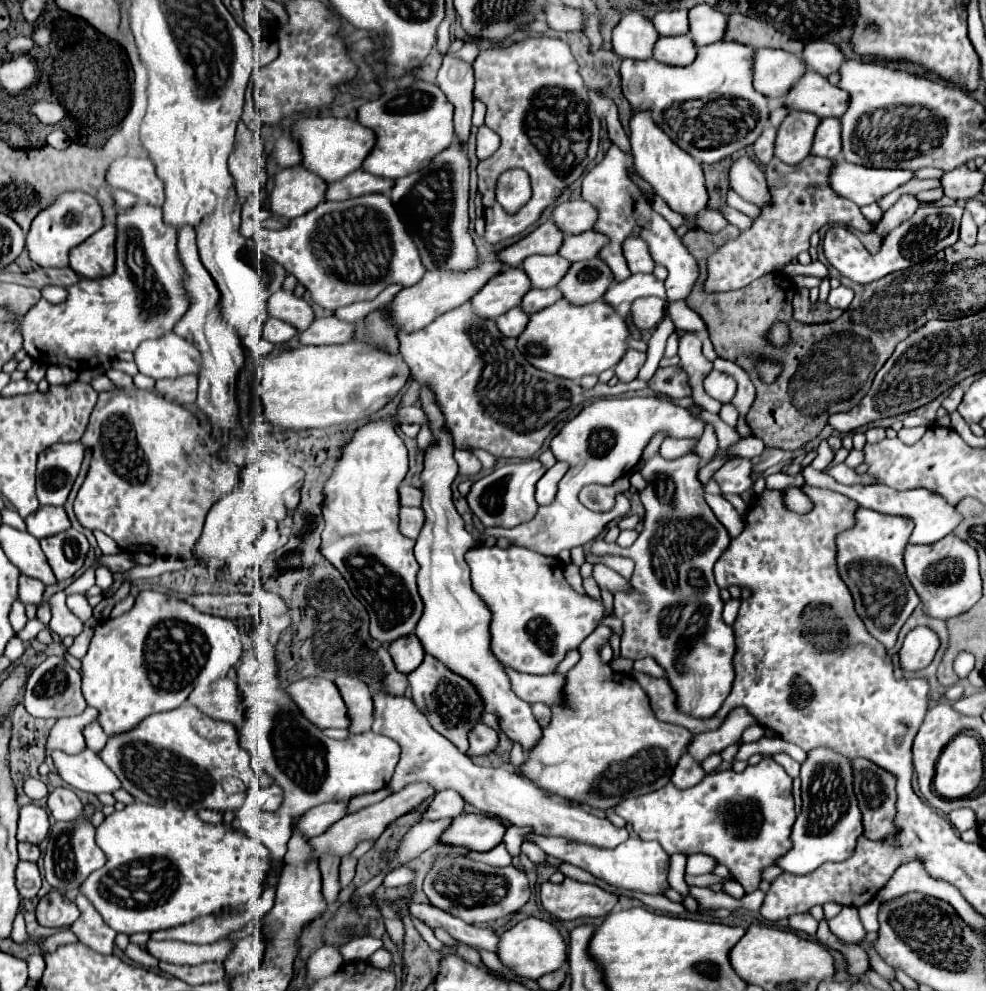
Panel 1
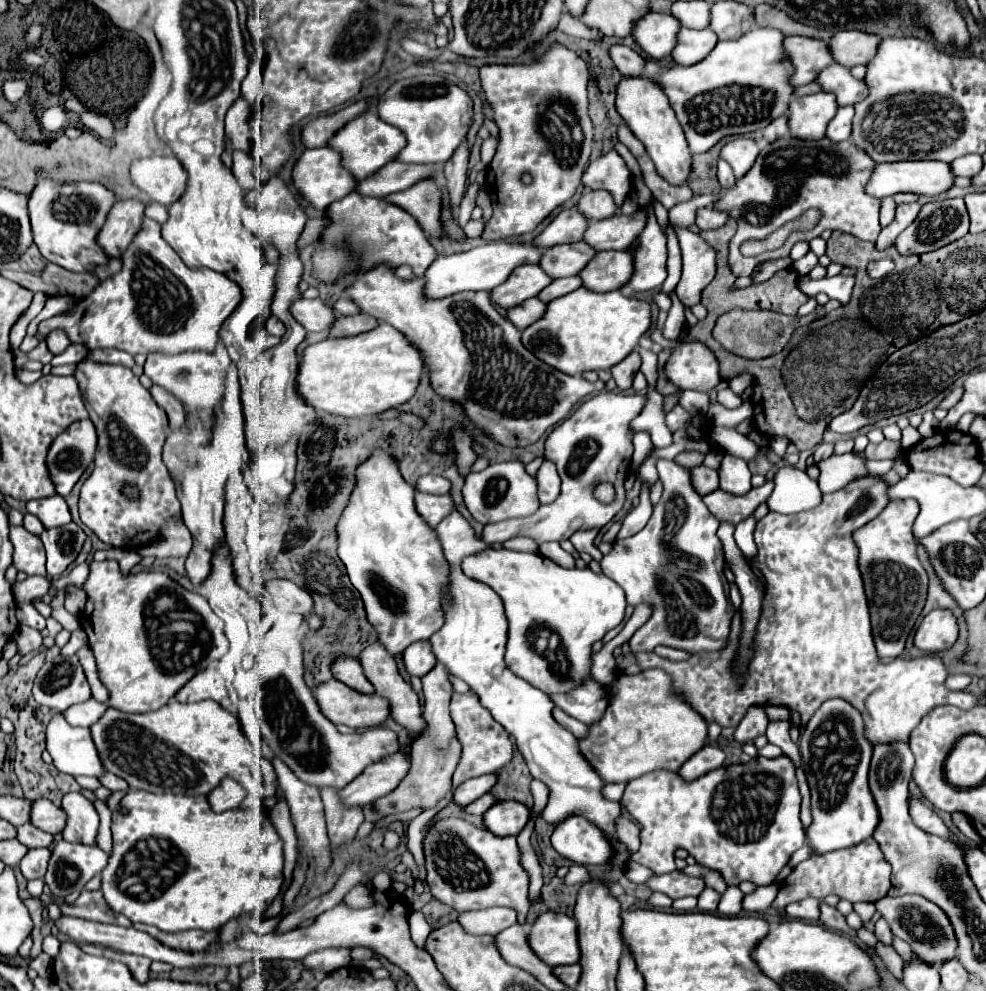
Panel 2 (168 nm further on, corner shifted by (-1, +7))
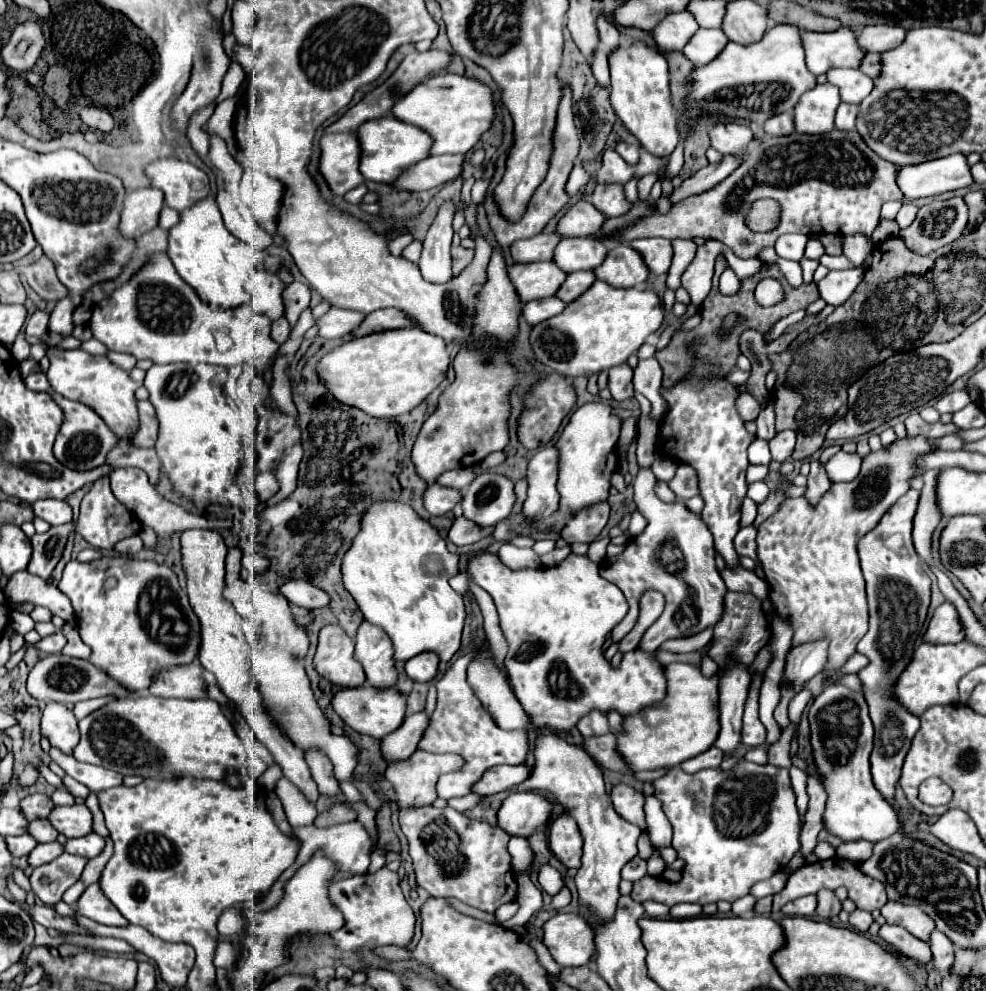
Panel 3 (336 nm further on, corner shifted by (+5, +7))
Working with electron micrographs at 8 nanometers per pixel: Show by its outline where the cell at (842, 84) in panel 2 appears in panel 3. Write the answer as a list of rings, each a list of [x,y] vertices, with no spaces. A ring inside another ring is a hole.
[[[833,68],[827,72],[827,78],[831,84],[839,86],[841,100],[849,104],[861,104],[865,96],[873,90],[873,80],[863,74],[861,70],[849,70],[849,68]]]

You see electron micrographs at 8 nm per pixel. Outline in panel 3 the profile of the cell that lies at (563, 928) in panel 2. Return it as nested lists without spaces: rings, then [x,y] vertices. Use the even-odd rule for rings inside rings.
[[[555,914],[543,926],[543,942],[559,966],[589,966],[595,956],[595,930],[581,914]]]

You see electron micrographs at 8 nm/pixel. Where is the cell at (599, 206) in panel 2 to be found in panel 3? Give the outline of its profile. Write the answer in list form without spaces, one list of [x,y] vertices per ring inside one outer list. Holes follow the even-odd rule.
[[[597,184],[591,202],[597,210],[601,210],[607,218],[623,216],[633,208],[633,204],[625,198],[625,190],[621,184]]]

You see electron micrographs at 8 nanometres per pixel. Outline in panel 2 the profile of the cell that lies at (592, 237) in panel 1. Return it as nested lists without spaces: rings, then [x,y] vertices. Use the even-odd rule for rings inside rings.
[[[637,210],[633,216],[611,216],[599,222],[589,222],[583,242],[595,250],[627,250],[635,236],[645,226],[645,212]]]

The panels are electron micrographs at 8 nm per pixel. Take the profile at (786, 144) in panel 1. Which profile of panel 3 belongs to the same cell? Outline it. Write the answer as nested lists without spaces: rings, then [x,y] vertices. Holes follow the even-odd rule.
[[[821,84],[805,92],[795,106],[795,130],[801,134],[825,134],[835,128],[835,110],[841,104],[839,88]]]

